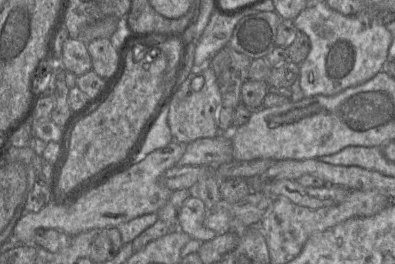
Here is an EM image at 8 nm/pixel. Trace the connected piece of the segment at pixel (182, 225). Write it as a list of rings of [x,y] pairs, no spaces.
[[[192,194],[182,206],[178,228],[197,241],[205,242],[215,238],[218,234],[203,224],[207,209],[203,200]]]

